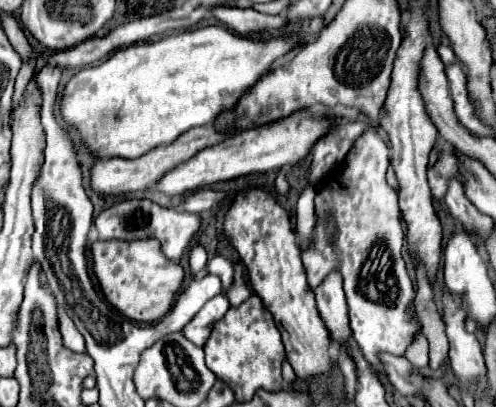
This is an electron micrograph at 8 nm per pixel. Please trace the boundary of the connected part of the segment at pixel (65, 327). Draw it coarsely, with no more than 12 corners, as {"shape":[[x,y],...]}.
{"shape":[[65,310],[59,328],[67,348],[85,352],[85,340]]}

